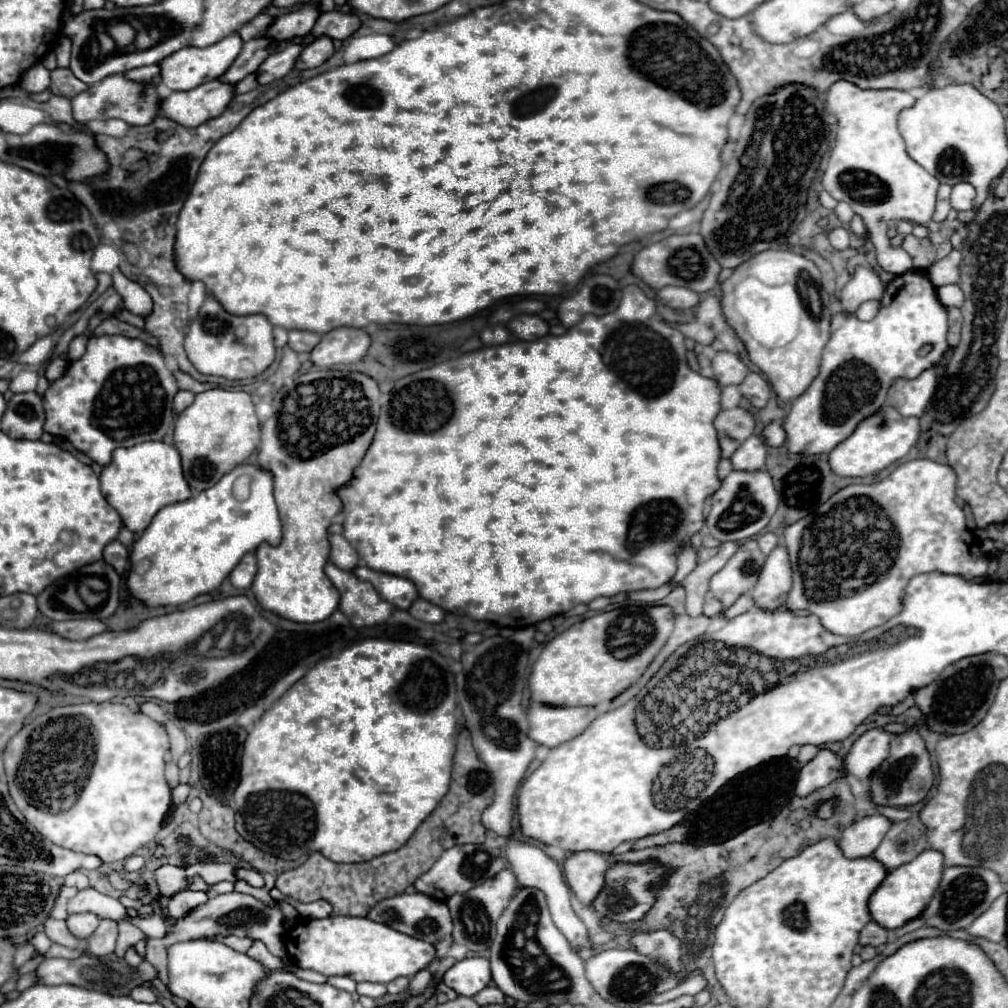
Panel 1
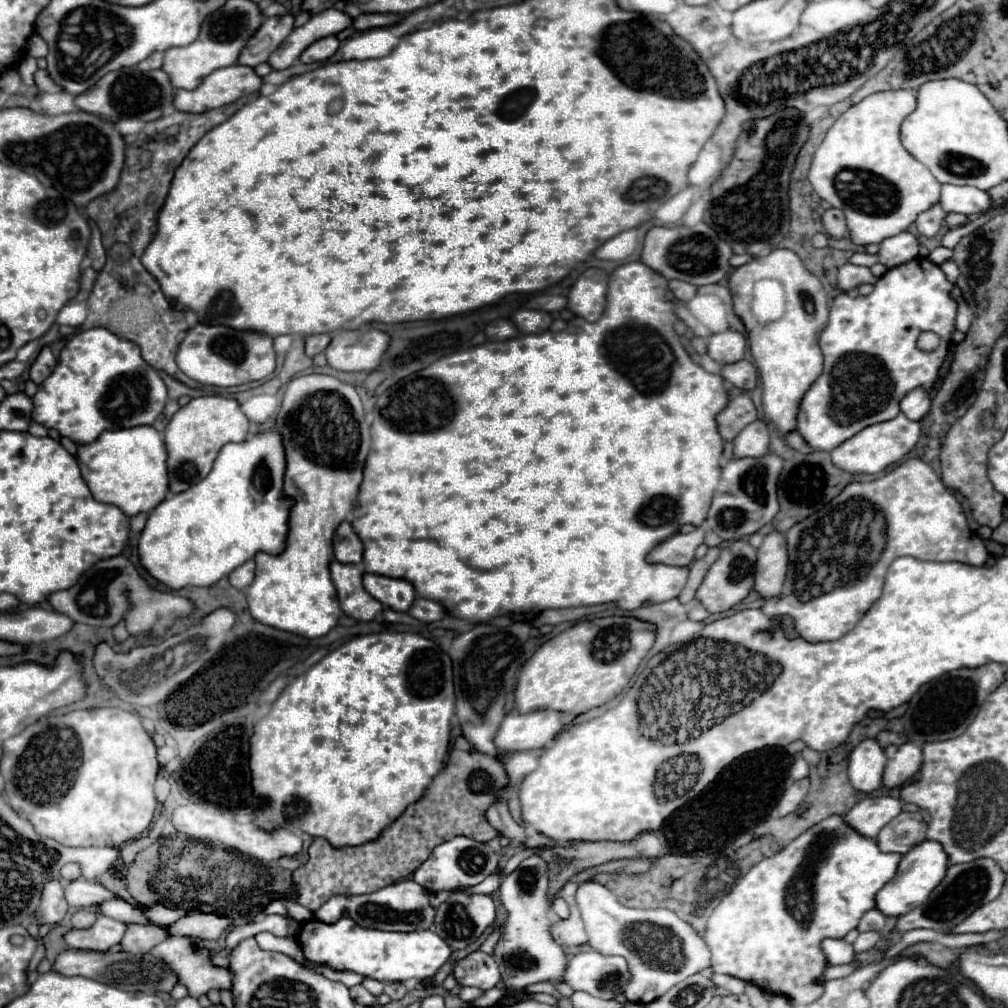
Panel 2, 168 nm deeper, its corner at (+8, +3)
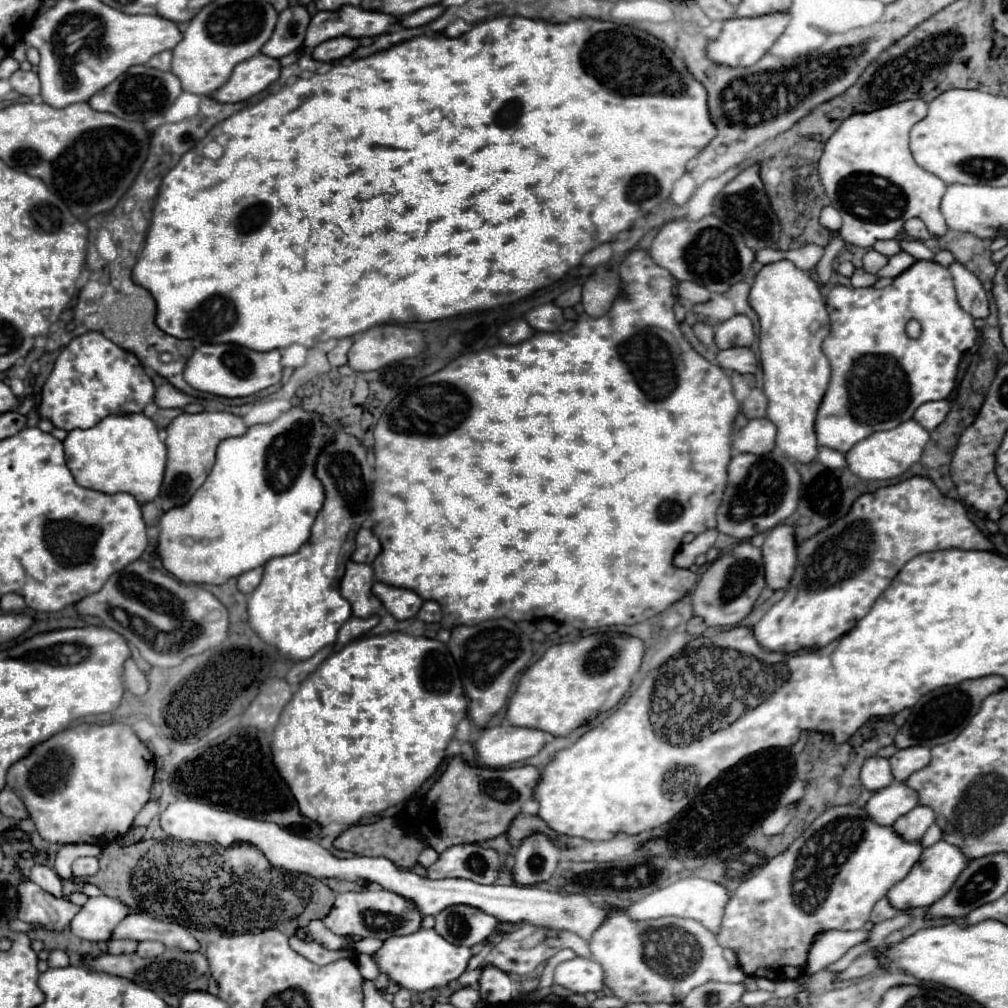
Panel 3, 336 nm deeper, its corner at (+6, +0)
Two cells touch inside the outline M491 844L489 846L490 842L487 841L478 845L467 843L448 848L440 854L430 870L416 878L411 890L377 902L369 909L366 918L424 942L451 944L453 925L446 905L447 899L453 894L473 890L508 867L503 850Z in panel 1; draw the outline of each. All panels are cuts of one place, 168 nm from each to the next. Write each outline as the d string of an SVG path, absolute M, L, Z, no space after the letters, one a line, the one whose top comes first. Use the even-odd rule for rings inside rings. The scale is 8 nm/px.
M487 841L478 845L467 843L448 848L440 854L430 870L416 878L412 889L443 903L453 894L473 890L508 867L503 850L494 843L491 844L492 846L489 846L490 842Z
M413 889L406 891L404 894L385 898L377 904L374 904L369 909L367 914L368 919L378 924L383 924L391 927L392 930L419 938L424 942L430 942L434 945L439 945L439 942L453 942L452 937L452 922L450 918L449 907L446 903L431 898L421 892L416 892Z

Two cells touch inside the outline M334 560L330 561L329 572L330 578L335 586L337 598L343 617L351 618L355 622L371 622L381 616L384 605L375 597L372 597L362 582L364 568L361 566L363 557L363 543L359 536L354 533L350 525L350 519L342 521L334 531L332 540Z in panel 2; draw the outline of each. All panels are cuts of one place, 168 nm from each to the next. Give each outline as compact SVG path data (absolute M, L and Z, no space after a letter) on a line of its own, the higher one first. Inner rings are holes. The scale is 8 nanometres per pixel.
M350 519L342 521L334 531L332 540L334 561L343 565L361 565L363 557L363 543L354 533Z
M332 560L329 572L343 617L352 617L355 622L371 622L381 616L384 605L366 591L361 565L343 565Z

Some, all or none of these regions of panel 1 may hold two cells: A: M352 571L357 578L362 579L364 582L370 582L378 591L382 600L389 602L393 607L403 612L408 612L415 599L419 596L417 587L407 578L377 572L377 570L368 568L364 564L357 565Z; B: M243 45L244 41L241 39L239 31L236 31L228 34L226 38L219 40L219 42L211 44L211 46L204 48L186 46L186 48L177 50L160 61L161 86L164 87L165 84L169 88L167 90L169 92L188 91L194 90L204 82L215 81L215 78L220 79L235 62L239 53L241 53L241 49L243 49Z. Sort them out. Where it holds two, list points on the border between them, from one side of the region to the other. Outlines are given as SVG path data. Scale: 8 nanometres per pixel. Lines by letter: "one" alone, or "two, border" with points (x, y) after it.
A: one
B: one

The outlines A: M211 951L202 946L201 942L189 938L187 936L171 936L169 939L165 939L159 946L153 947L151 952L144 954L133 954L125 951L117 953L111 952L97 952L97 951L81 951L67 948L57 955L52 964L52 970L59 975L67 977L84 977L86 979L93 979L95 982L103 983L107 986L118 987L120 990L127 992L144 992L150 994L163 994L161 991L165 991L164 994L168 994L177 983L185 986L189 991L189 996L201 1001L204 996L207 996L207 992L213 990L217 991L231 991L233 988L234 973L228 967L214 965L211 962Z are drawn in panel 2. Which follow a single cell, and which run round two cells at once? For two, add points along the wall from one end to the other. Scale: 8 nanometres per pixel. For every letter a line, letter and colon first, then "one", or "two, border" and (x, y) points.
A: two, border (150, 954), (161, 959), (174, 972), (178, 982)

